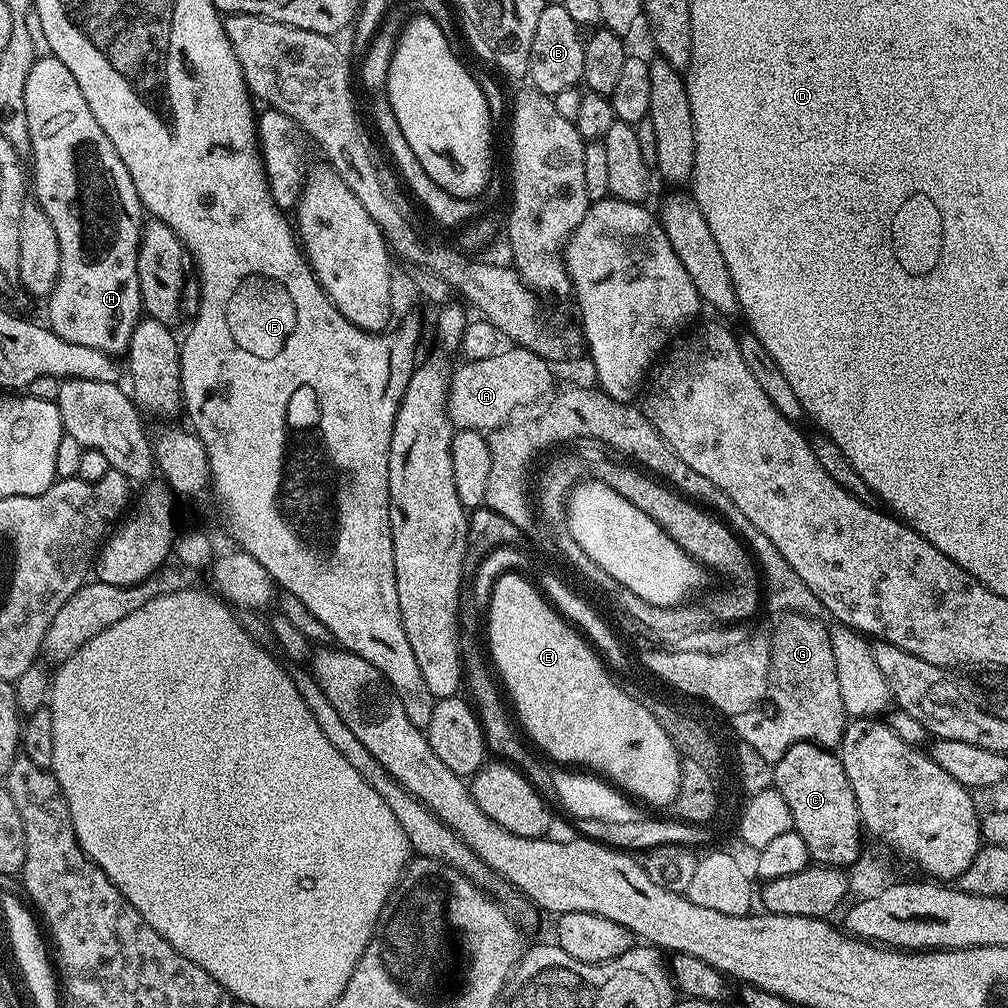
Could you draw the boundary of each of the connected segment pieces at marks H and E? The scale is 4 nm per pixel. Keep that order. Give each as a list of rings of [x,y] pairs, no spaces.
[[[54,55],[41,56],[36,59],[34,66],[30,66],[30,74],[26,77],[26,123],[30,126],[30,146],[32,147],[30,192],[33,197],[38,198],[40,207],[45,209],[46,218],[50,218],[50,222],[55,225],[54,234],[58,240],[58,250],[62,254],[62,263],[58,270],[55,289],[46,297],[46,304],[48,304],[47,327],[51,328],[54,334],[58,334],[58,338],[65,337],[66,342],[89,344],[94,350],[102,350],[110,356],[119,357],[121,354],[127,353],[128,338],[134,334],[136,325],[142,319],[138,274],[136,273],[142,209],[139,200],[136,199],[134,182],[130,178],[122,158],[118,158],[118,150],[114,150],[114,142],[110,142],[110,138],[106,138],[106,130],[102,130],[102,126],[98,126],[98,118],[94,118],[94,114],[90,114],[90,106],[86,106],[86,98],[82,98],[82,90],[78,90],[78,82],[74,82],[74,74],[70,74],[70,70],[66,70],[64,63]]]
[[[512,570],[504,573],[492,588],[491,600],[486,607],[486,644],[490,649],[490,659],[493,665],[502,670],[503,676],[508,676],[510,690],[516,692],[516,704],[526,722],[523,731],[526,733],[527,739],[531,743],[533,740],[537,744],[535,747],[541,753],[545,752],[545,754],[543,753],[545,757],[553,756],[554,759],[560,760],[556,762],[564,766],[583,766],[585,769],[607,778],[621,792],[637,801],[645,800],[648,804],[671,805],[678,794],[678,786],[680,785],[680,756],[676,752],[674,742],[666,734],[666,730],[662,730],[662,726],[654,718],[654,714],[650,714],[648,708],[623,691],[614,679],[613,673],[606,667],[605,661],[590,647],[589,641],[545,599],[540,588],[529,577],[528,581],[526,577],[515,576],[514,573],[515,571]]]

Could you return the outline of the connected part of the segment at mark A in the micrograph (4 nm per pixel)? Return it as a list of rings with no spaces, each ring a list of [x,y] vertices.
[[[529,348],[509,349],[495,352],[490,358],[461,363],[461,368],[459,365],[453,371],[448,387],[448,417],[457,429],[472,428],[483,433],[495,430],[507,425],[519,408],[528,408],[553,391],[553,365],[549,361]]]

